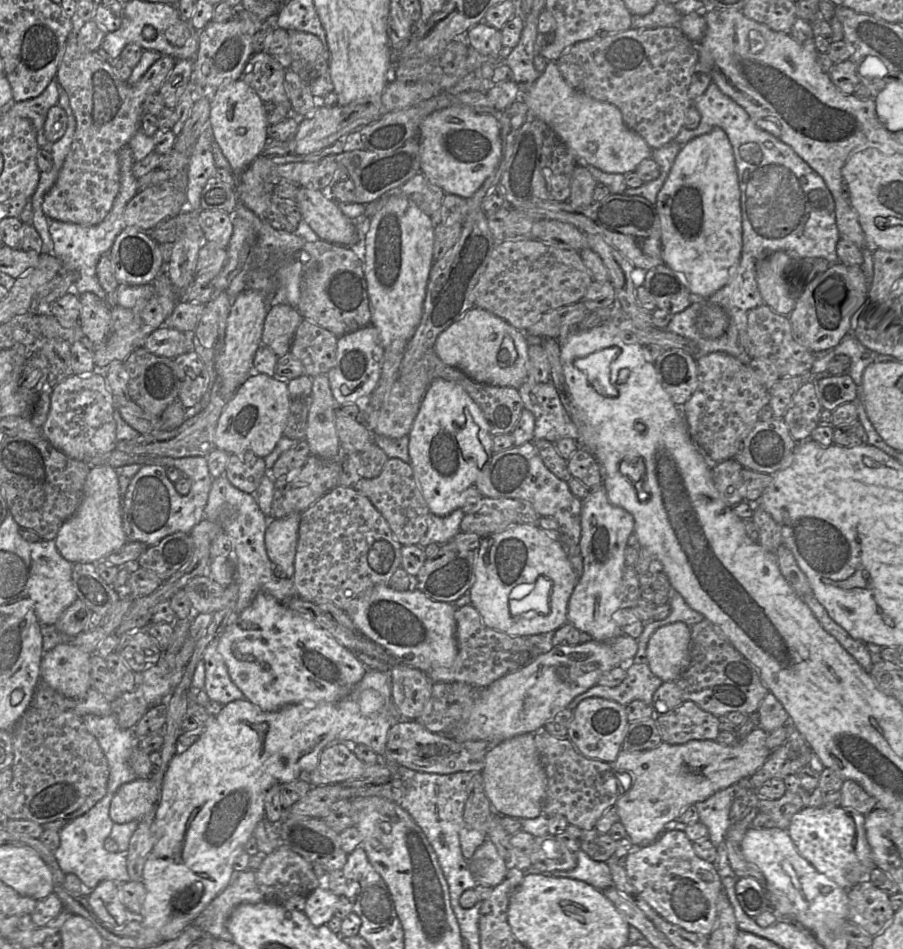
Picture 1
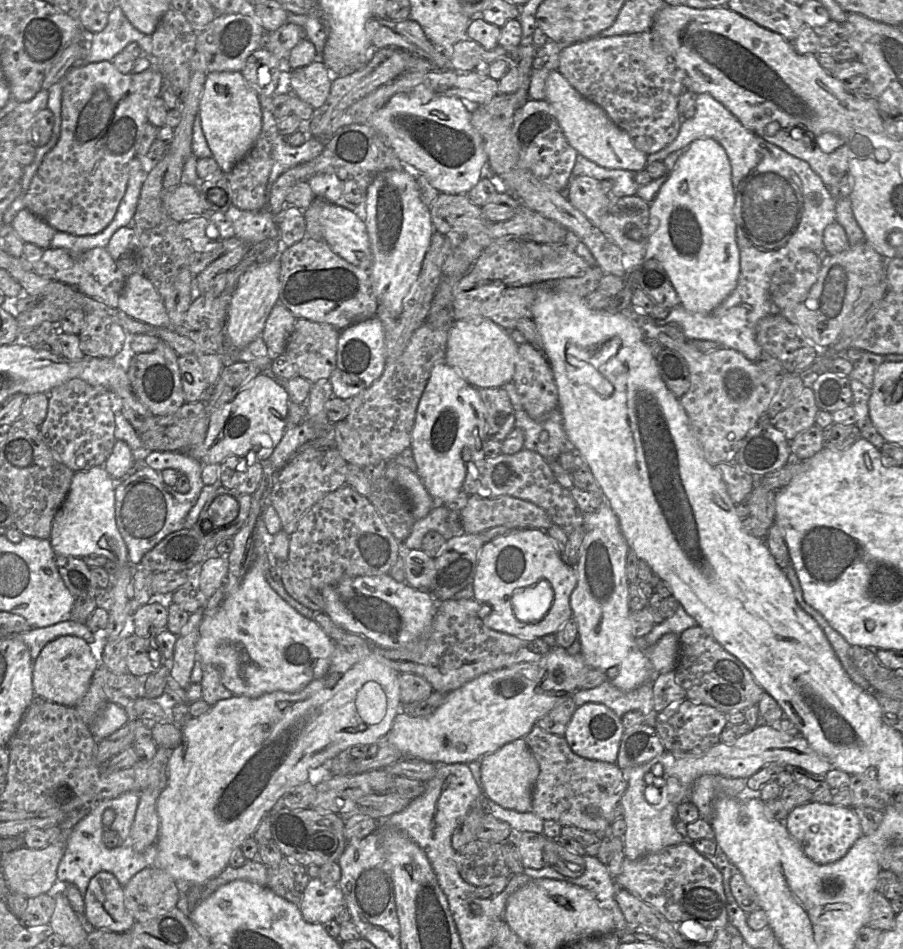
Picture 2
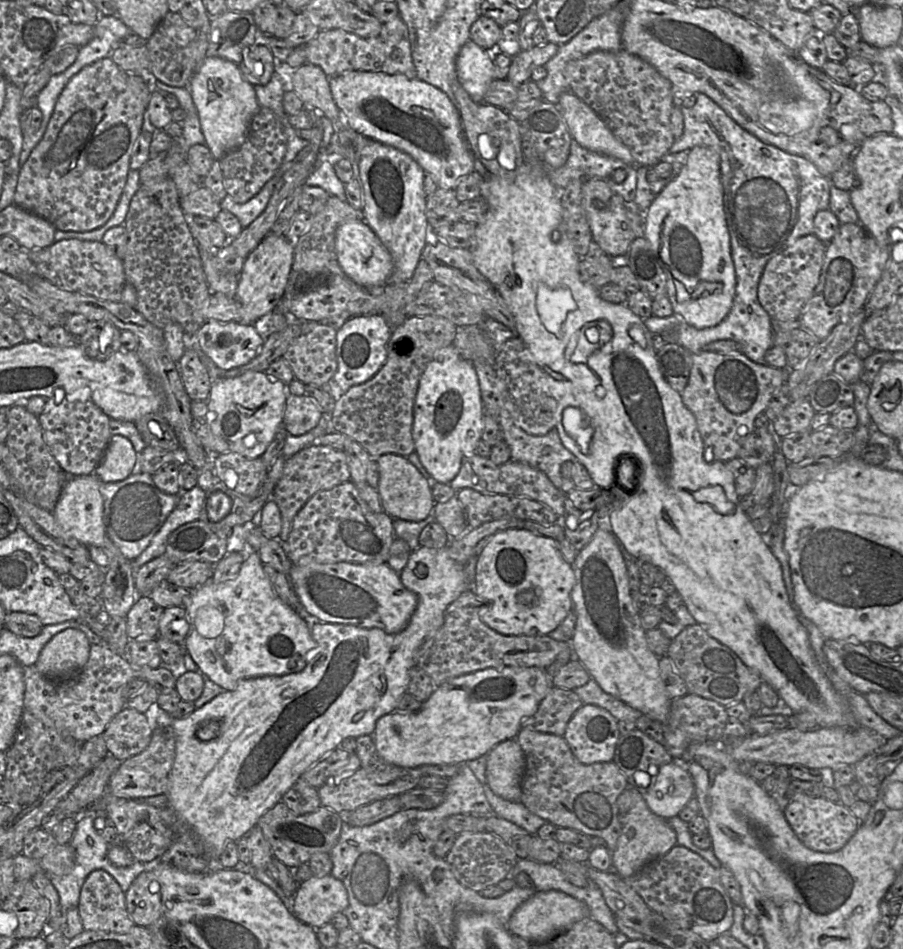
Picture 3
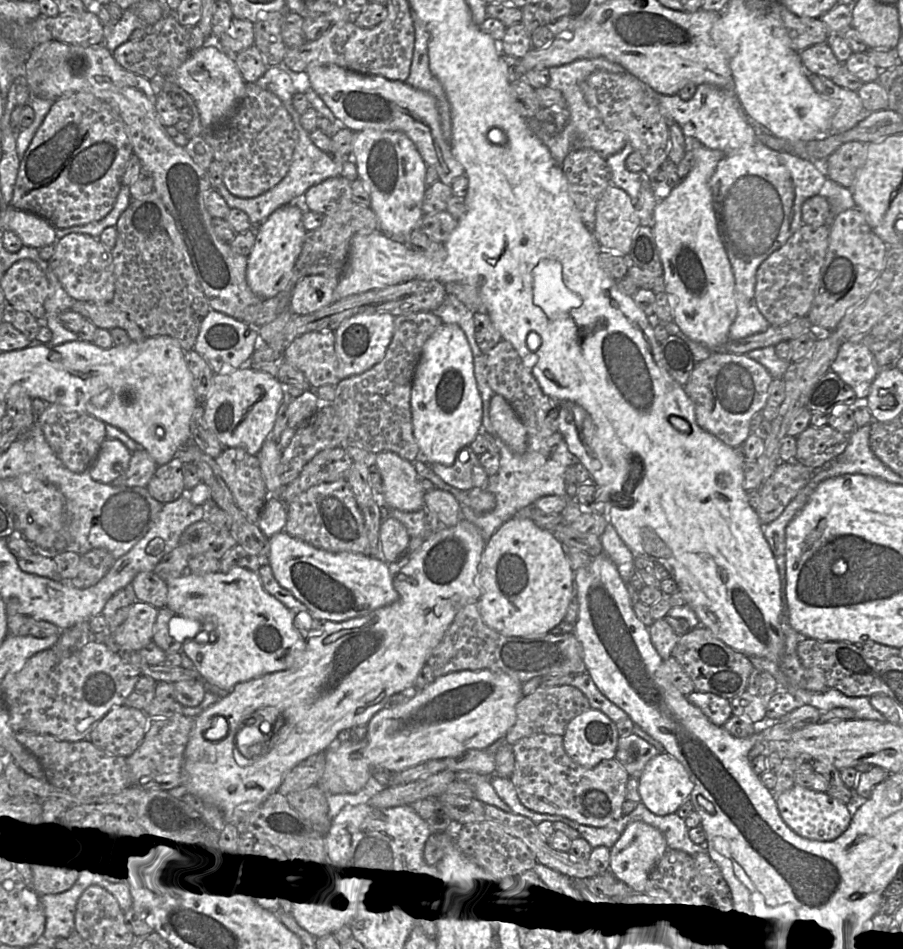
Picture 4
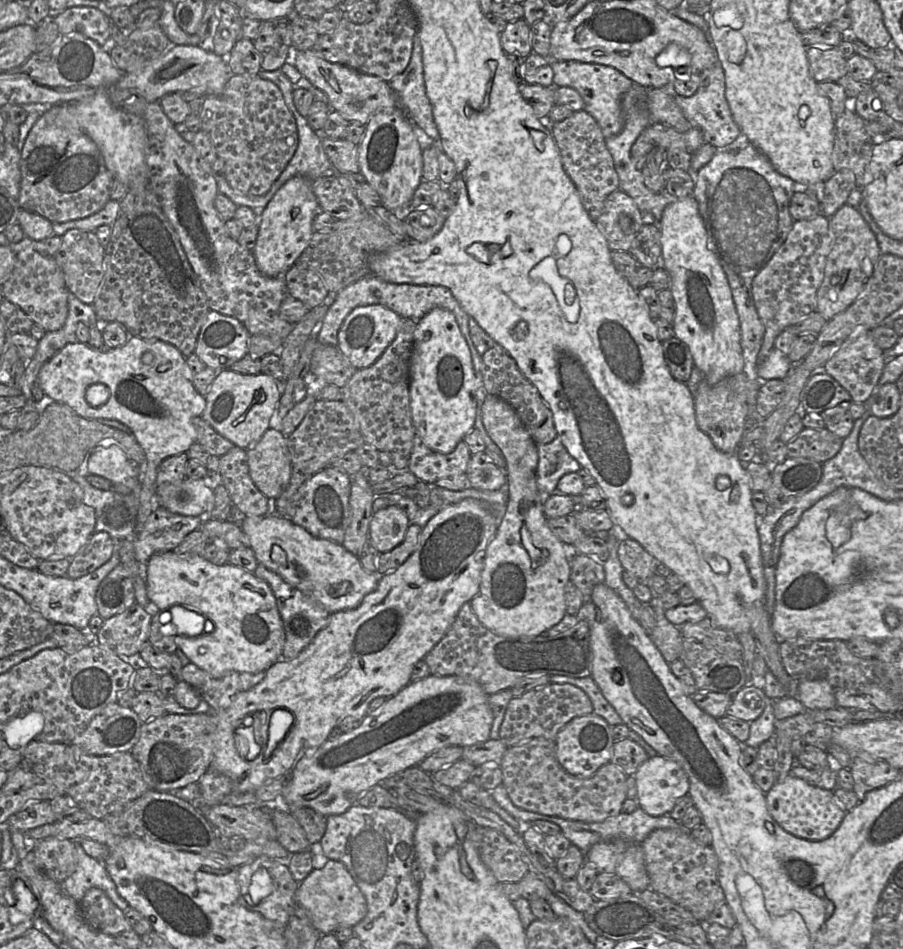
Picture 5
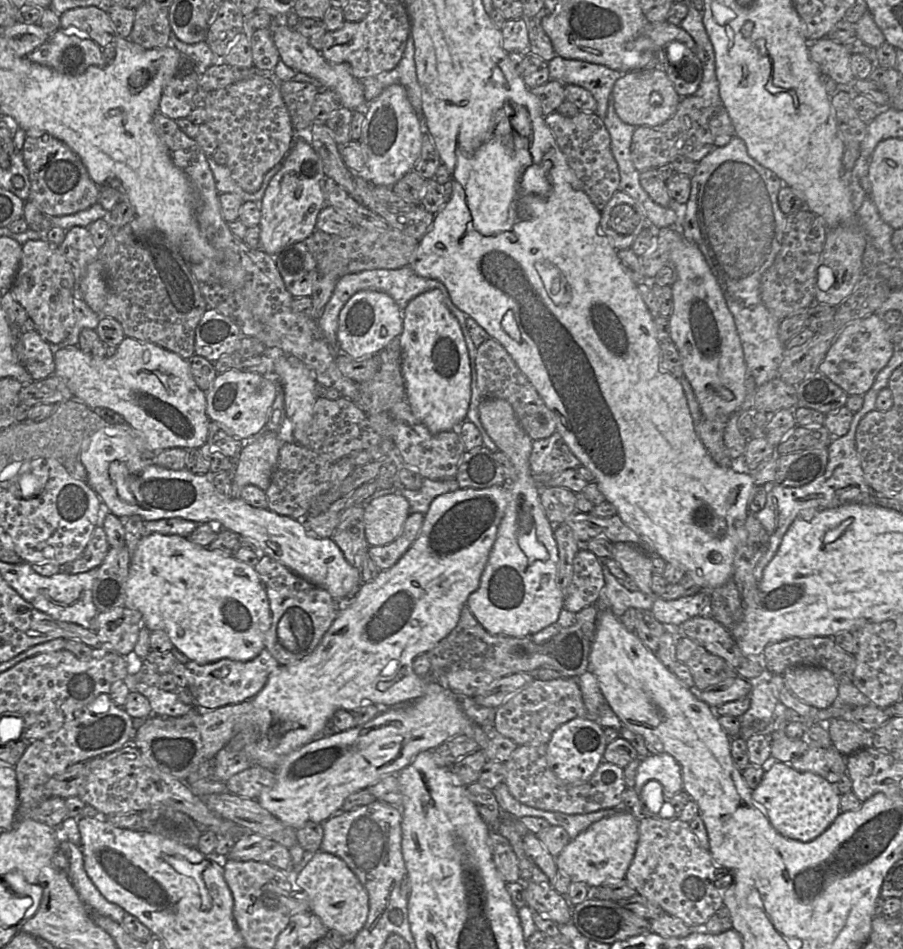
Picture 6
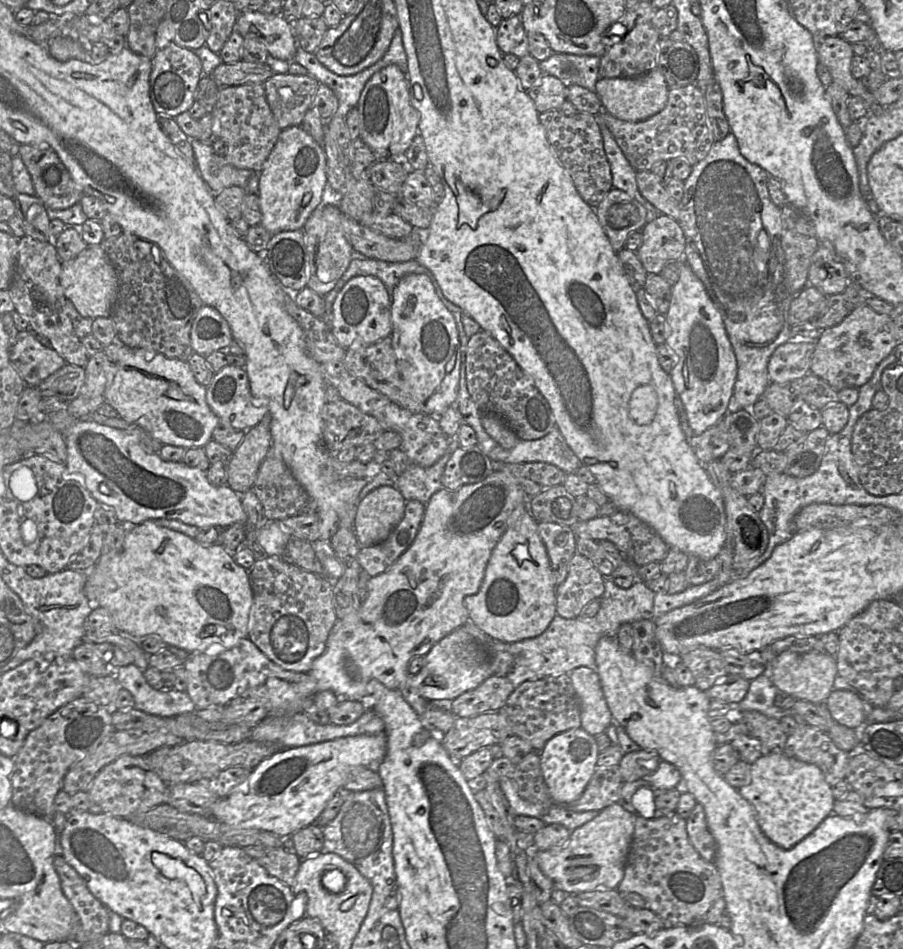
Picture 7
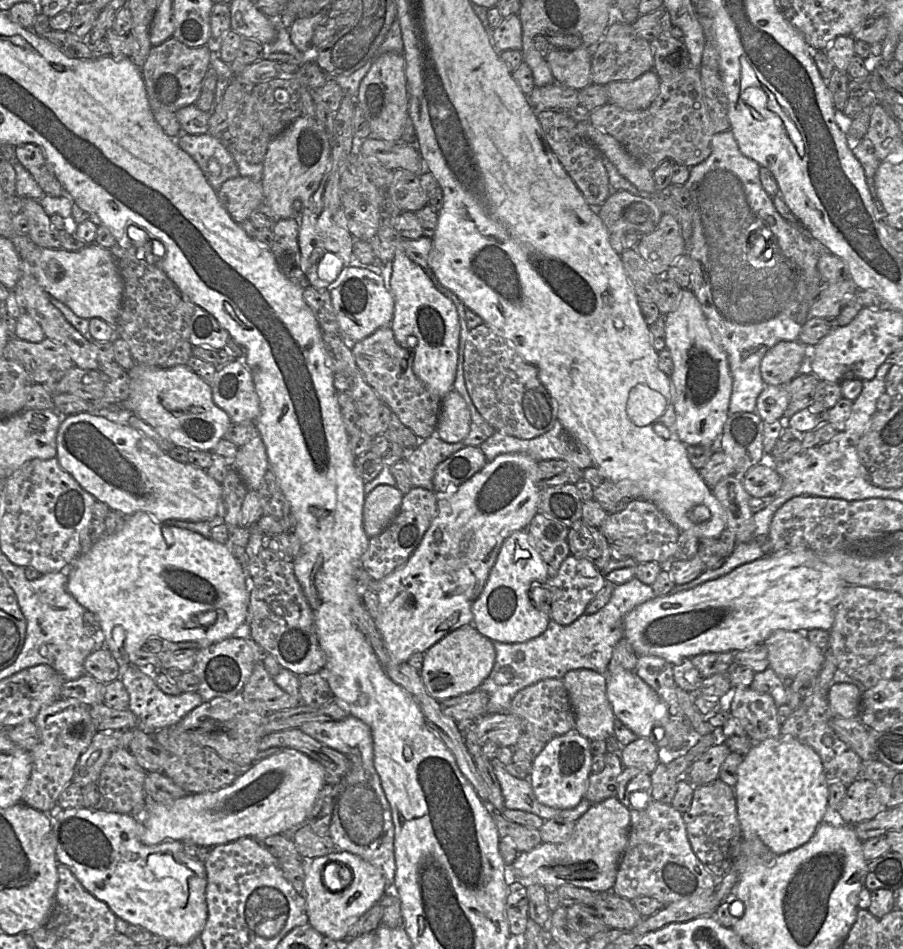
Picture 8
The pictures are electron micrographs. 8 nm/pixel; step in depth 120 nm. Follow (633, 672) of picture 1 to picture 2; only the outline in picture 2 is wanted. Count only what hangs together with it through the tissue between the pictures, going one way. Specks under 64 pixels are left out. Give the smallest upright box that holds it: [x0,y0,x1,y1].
[572,677,654,718]

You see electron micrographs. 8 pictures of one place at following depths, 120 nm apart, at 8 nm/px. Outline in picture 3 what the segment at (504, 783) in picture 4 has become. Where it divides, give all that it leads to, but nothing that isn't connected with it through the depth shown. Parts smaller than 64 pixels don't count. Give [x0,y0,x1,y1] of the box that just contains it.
[483,778,548,835]

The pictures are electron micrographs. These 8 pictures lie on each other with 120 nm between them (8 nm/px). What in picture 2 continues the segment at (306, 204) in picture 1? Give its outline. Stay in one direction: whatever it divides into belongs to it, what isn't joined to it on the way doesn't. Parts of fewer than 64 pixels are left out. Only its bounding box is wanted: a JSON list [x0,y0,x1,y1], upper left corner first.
[320,202,372,271]

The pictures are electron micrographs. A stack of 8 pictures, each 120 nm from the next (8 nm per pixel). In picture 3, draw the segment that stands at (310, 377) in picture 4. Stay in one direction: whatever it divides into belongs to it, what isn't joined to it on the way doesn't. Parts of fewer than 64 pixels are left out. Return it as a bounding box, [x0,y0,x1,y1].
[282,321,337,388]

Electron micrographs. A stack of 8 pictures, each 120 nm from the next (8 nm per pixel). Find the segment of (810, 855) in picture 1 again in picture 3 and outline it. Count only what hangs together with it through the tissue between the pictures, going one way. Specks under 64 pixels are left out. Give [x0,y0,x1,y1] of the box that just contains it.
[783,795,860,852]

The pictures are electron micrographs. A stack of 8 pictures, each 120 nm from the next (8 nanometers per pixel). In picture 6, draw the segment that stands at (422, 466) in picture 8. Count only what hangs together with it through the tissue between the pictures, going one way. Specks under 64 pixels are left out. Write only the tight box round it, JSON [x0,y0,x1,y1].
[390,478,459,515]

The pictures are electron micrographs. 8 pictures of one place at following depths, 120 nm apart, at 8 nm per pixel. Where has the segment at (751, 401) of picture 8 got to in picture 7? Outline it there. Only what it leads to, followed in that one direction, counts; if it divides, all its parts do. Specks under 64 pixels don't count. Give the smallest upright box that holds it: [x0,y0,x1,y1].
[679,132,795,414]

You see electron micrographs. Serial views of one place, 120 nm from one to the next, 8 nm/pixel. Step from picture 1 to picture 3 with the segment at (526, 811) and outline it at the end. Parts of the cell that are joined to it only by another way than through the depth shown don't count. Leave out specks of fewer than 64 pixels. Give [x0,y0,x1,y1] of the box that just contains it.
[487,739,525,802]

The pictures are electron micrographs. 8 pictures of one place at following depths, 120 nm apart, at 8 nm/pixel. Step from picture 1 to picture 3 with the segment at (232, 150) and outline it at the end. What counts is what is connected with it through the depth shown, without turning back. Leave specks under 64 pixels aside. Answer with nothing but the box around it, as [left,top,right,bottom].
[190,57,260,160]

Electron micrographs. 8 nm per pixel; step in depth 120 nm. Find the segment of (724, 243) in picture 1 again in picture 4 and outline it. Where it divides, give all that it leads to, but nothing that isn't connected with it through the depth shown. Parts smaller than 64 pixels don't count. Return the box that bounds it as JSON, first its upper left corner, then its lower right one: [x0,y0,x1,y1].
[652,146,737,351]

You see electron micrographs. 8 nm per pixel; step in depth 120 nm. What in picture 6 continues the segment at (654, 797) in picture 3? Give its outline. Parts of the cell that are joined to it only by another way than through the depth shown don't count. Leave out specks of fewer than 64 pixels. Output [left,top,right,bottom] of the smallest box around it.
[634,753,683,800]

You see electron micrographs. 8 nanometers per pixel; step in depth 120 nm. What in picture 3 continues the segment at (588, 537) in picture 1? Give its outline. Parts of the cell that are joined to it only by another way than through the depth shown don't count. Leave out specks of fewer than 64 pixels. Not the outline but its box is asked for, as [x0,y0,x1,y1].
[569,528,672,723]

